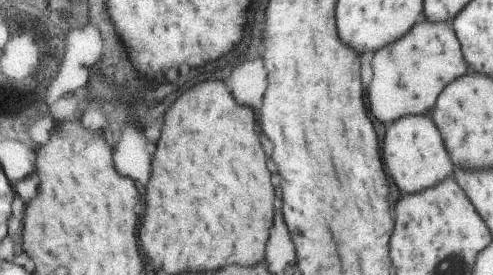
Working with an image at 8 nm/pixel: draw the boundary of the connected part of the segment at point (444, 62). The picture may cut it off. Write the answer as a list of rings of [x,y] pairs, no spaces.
[[[426,19],[416,24],[398,42],[379,50],[372,59],[372,69],[374,71],[372,71],[372,83],[368,87],[368,107],[372,109],[372,117],[376,117],[382,123],[392,124],[404,116],[430,115],[442,90],[470,71],[453,26],[448,22],[431,22]]]

